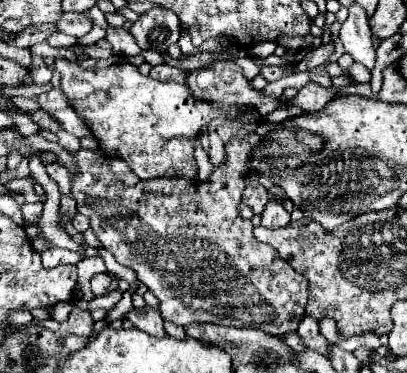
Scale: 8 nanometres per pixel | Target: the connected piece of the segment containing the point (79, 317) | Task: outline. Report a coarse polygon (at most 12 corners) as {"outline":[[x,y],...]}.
{"outline":[[73,307],[67,321],[41,321],[49,331],[95,337],[89,311]]}

